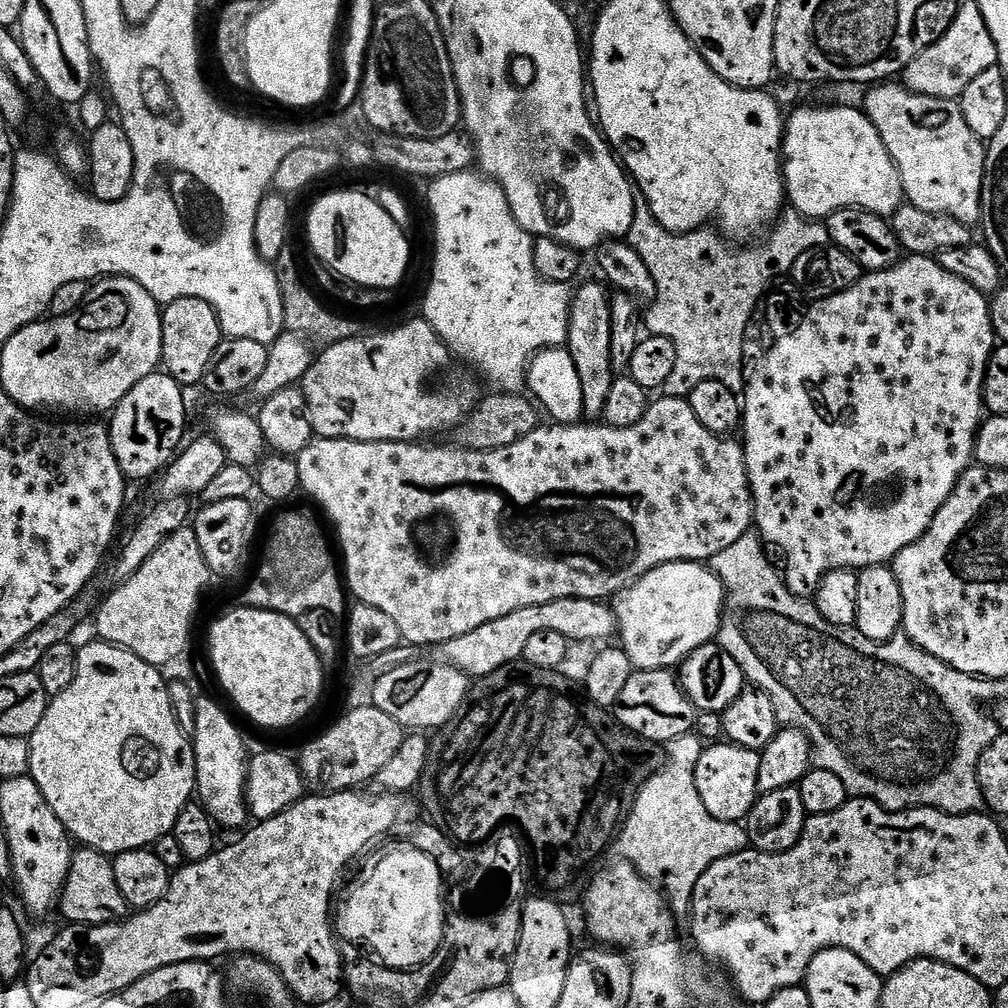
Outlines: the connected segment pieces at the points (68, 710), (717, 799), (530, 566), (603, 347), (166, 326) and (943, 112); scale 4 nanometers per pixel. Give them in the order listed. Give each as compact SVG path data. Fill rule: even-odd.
M95 643L88 644L85 648L81 647L77 651L78 674L74 674L74 682L70 682L70 686L66 686L62 694L49 699L46 714L42 722L38 722L38 730L34 730L28 740L30 746L28 770L38 790L42 790L46 802L50 802L50 810L58 814L69 837L76 842L81 840L79 843L83 847L92 848L96 852L103 852L109 858L115 858L122 852L133 852L139 848L155 845L156 841L175 829L178 814L182 814L182 810L193 799L196 790L196 751L192 748L189 733L184 732L182 726L178 726L178 718L174 714L174 706L168 693L169 681L164 680L163 676L165 673L117 644Z
M716 742L705 747L694 770L694 782L698 786L698 798L702 798L702 806L706 806L706 810L710 810L710 814L722 822L734 824L747 821L761 795L759 769L760 753L754 750L731 742Z
M664 396L659 399L660 400L653 399L651 403L649 403L648 415L645 416L644 420L640 422L638 426L632 426L630 428L610 428L607 426L597 426L592 422L585 423L583 426L580 424L553 423L551 426L548 426L552 428L537 426L530 434L520 437L520 439L514 441L510 446L499 448L493 452L461 450L456 446L453 446L453 448L419 448L421 446L419 443L397 442L395 440L387 440L386 442L358 442L357 440L325 440L323 438L316 438L313 439L312 443L307 444L307 446L301 450L299 456L295 457L296 465L300 471L300 487L305 493L308 491L309 494L320 503L321 510L328 515L329 522L336 527L336 536L340 539L341 550L344 551L342 572L343 575L344 572L348 575L348 588L357 596L355 599L359 601L359 603L374 606L374 610L382 610L382 614L386 614L392 619L392 621L398 625L401 641L407 642L409 645L440 644L440 646L447 646L454 638L462 638L462 634L470 634L470 630L478 630L478 626L486 626L486 622L494 622L494 618L502 618L506 614L514 614L514 610L522 610L526 606L542 606L543 604L549 604L555 600L599 600L604 602L609 598L615 598L619 592L623 592L625 588L630 587L635 580L641 580L646 573L650 570L654 570L658 566L669 564L670 562L678 562L679 560L691 560L693 562L711 561L712 557L719 554L722 550L726 550L728 546L734 546L734 542L738 542L738 538L742 538L742 534L749 532L754 524L754 509L752 507L752 488L748 485L748 471L744 465L743 447L741 447L737 441L735 444L732 438L723 440L721 437L717 436L716 433L706 430L706 426L702 426L702 422L698 422L698 418L694 414L691 403L689 403L687 399L677 398L675 396ZM452 462L486 462L488 466L492 466L492 470L496 470L496 472L500 470L502 476L500 476L500 480L492 480L494 484L484 480L484 486L472 486L472 484L444 484L444 486L440 486L442 482L446 482L446 480L450 478L450 474L458 474L458 472L448 472L446 464L452 464ZM422 518L452 518L452 546L456 546L456 552L454 552L454 556L452 556L452 568L450 568L450 548L446 548L446 566L440 568L440 570L428 570L428 568L426 568L424 564L420 564L420 560L416 558L416 552L414 552L414 550L422 548L426 542L424 542L422 538L418 538L418 536L412 532L412 524L418 522L418 520L422 520Z
M603 283L600 284L584 284L580 289L578 287L575 289L566 341L568 352L574 358L574 366L578 366L578 379L582 382L584 415L592 422L599 421L603 417L614 379L610 354L610 334L612 333L608 305L610 292Z
M178 298L172 304L163 305L160 321L164 351L162 364L167 375L173 376L181 386L199 385L208 373L222 339L220 317L216 310L202 298Z
M884 82L879 86L872 86L867 89L868 97L865 98L864 104L862 103L863 111L871 122L878 130L878 134L882 138L882 142L886 146L886 150L890 154L890 158L895 162L896 169L900 175L900 181L904 187L904 195L907 203L918 206L918 210L926 210L930 214L938 214L939 216L949 216L958 222L967 224L969 226L975 225L981 219L980 214L980 195L984 189L984 158L986 155L985 141L980 137L974 135L970 130L970 126L966 126L966 118L960 113L959 107L952 102L941 102L933 100L926 96L920 96L917 92L910 92L896 82Z

